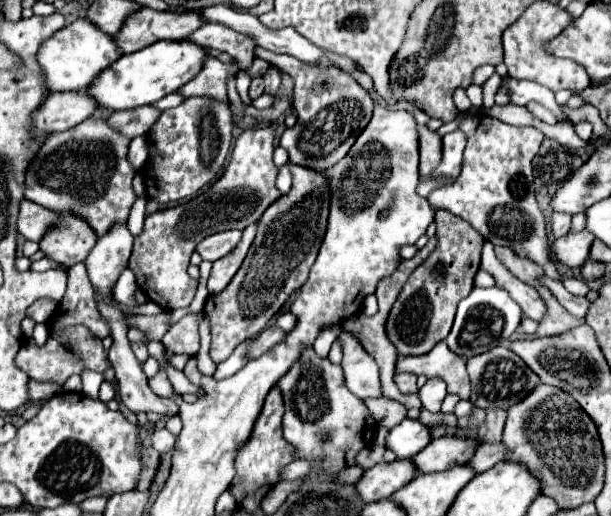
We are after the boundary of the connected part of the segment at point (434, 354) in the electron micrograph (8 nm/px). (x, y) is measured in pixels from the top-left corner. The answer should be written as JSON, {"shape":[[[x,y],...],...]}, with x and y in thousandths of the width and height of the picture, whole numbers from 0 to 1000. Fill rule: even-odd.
{"shape":[[[718,663],[702,686],[692,690],[653,690],[650,717],[696,725],[699,733],[725,733],[735,764],[748,764],[761,775],[771,771],[768,729],[761,717],[761,694],[741,686],[728,663]]]}

